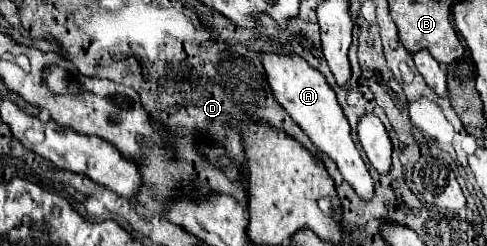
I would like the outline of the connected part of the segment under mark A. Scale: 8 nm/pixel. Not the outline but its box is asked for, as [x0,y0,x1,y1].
[260,53,374,199]

